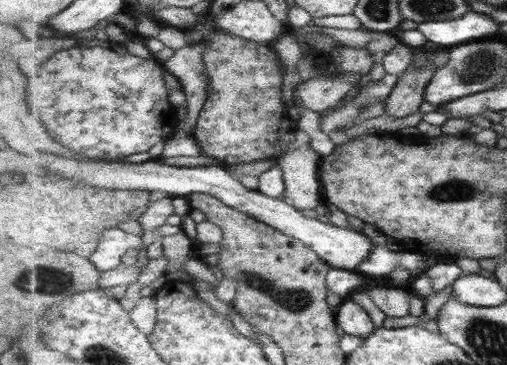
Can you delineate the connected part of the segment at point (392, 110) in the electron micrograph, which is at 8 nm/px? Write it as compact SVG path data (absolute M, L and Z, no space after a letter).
M425 52L424 57L428 59L428 63L431 64L431 67L429 67L429 69L415 69L415 67L409 66L406 69L405 73L398 79L396 86L392 89L386 100L385 115L401 119L401 117L407 117L407 115L411 115L411 113L417 113L419 107L425 103L425 90L429 88L433 76L437 74L437 71L440 68L437 67L437 63L435 63L435 55L433 55L433 53Z

